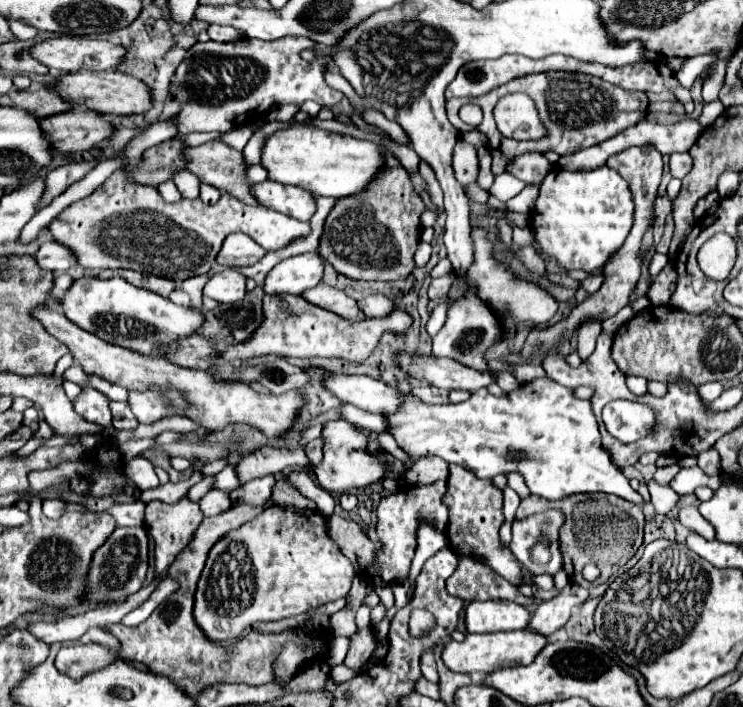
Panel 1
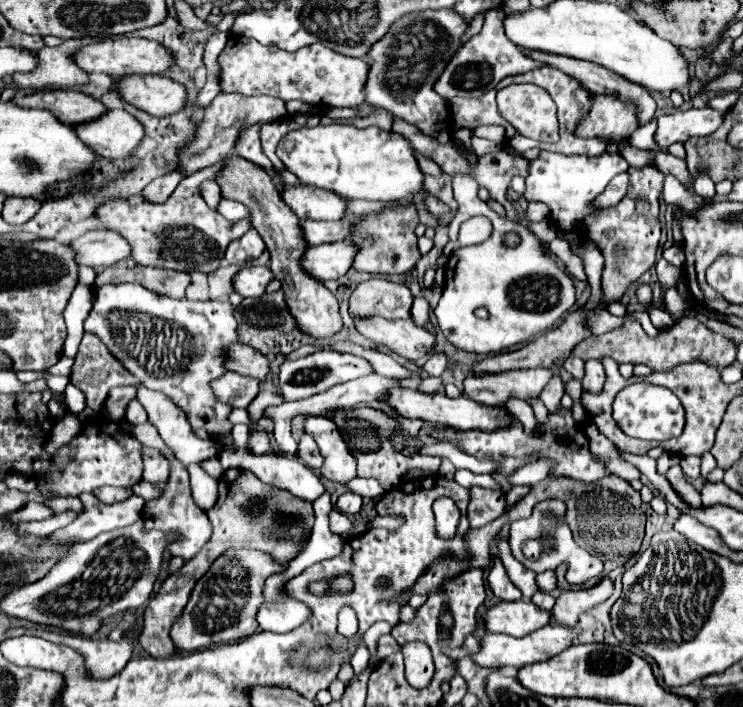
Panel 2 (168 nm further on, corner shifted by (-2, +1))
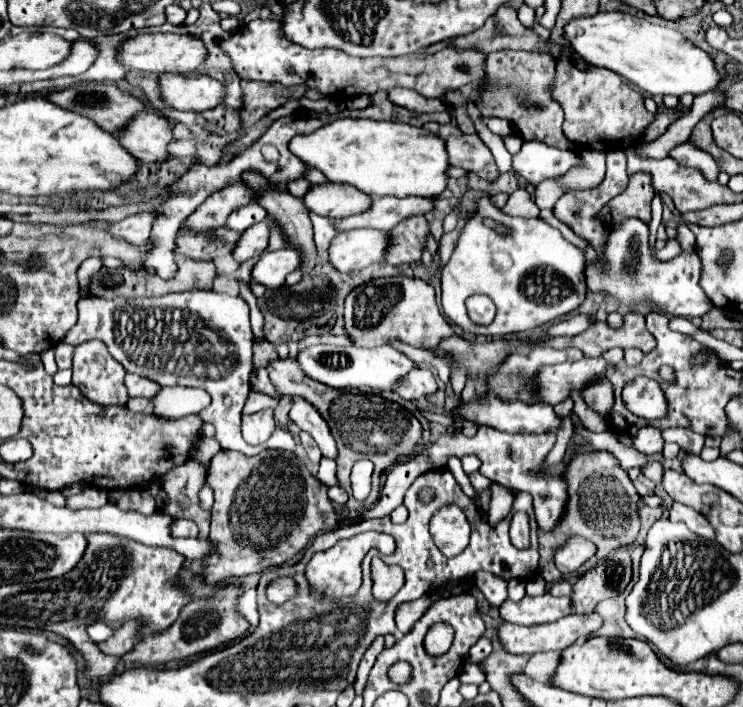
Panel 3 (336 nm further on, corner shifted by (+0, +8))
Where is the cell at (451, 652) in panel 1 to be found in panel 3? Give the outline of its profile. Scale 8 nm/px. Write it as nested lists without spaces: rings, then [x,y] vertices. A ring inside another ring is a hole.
[[[570,614],[562,620],[556,620],[552,624],[540,624],[540,626],[516,626],[510,622],[504,622],[498,628],[498,640],[502,648],[510,654],[536,654],[536,652],[550,652],[550,650],[564,650],[570,644],[578,642],[580,638],[588,638],[594,630],[602,626],[602,618],[598,614]]]

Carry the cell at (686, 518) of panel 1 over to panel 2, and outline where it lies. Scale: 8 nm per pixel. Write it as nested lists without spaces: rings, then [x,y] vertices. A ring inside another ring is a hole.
[[[680,465],[670,467],[668,473],[666,473],[666,477],[668,477],[668,481],[672,483],[672,487],[680,493],[680,497],[682,497],[686,503],[690,503],[692,507],[701,506],[701,495],[698,493],[698,489],[686,479],[686,475],[682,473],[682,467],[680,467]]]

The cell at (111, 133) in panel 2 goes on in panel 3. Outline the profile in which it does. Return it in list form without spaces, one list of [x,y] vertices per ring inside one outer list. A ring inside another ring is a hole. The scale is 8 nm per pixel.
[[[152,108],[134,116],[134,120],[130,120],[130,124],[126,124],[126,128],[122,128],[116,136],[122,140],[126,152],[130,152],[138,162],[168,158],[166,146],[172,140],[172,130],[168,120]]]

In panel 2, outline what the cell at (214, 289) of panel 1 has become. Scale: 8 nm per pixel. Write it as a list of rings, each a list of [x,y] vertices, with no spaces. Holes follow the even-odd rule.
[[[268,265],[264,267],[242,267],[240,273],[236,273],[234,281],[234,289],[236,293],[240,293],[242,297],[260,297],[264,295],[268,283],[274,279],[272,271]]]

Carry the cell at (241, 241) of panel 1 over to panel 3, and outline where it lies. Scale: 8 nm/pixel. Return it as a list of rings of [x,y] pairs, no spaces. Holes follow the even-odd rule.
[[[266,220],[250,226],[248,230],[242,232],[232,256],[236,262],[244,262],[248,258],[254,258],[254,256],[260,256],[266,246],[268,246],[268,230],[270,230],[270,224]]]

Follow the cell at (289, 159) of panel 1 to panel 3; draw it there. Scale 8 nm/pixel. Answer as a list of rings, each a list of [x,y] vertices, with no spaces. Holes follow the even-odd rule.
[[[340,118],[312,134],[290,140],[290,152],[320,168],[330,182],[350,184],[368,196],[438,196],[446,188],[448,154],[444,140],[424,128],[368,118]]]

